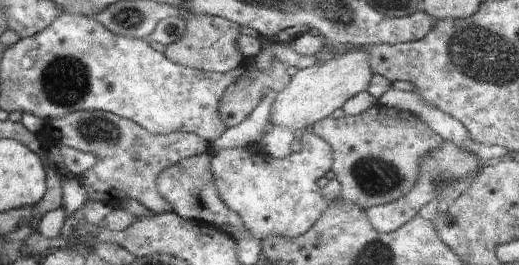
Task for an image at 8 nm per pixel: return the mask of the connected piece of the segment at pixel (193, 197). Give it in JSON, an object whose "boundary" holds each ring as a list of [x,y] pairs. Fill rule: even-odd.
{"boundary":[[[206,151],[204,153],[194,155],[192,159],[184,159],[184,161],[176,163],[176,165],[168,167],[168,169],[166,169],[166,171],[162,171],[162,173],[160,173],[160,177],[158,177],[158,193],[160,193],[160,195],[162,195],[162,197],[164,197],[164,199],[166,199],[166,201],[174,207],[174,212],[178,216],[181,216],[182,219],[199,222],[214,229],[222,229],[224,225],[231,225],[240,231],[244,230],[244,232],[248,233],[246,235],[248,237],[250,234],[244,226],[242,218],[240,218],[240,216],[232,210],[232,208],[228,208],[218,194],[214,174],[212,173],[210,166],[211,158],[212,154],[209,151]]]}

